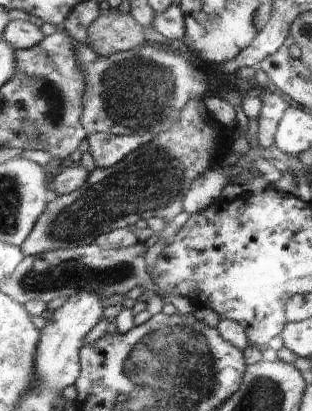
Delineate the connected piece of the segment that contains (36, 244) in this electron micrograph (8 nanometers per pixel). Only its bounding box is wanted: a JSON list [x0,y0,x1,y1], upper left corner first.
[19,100,220,256]

